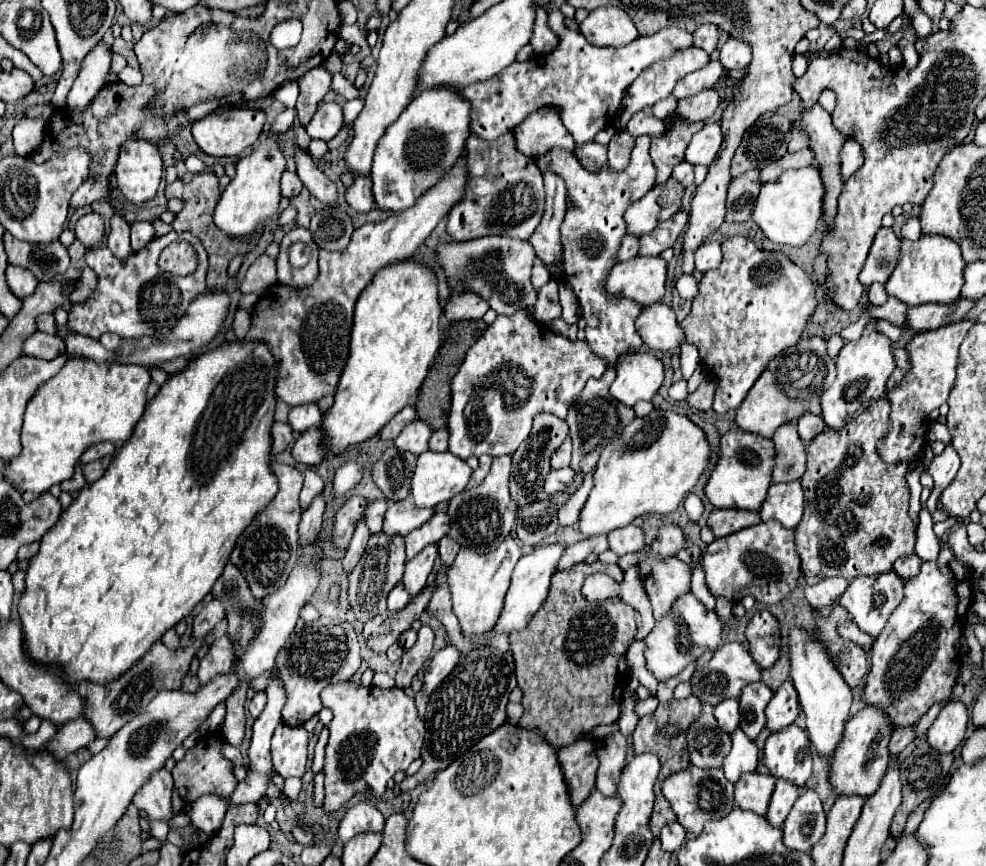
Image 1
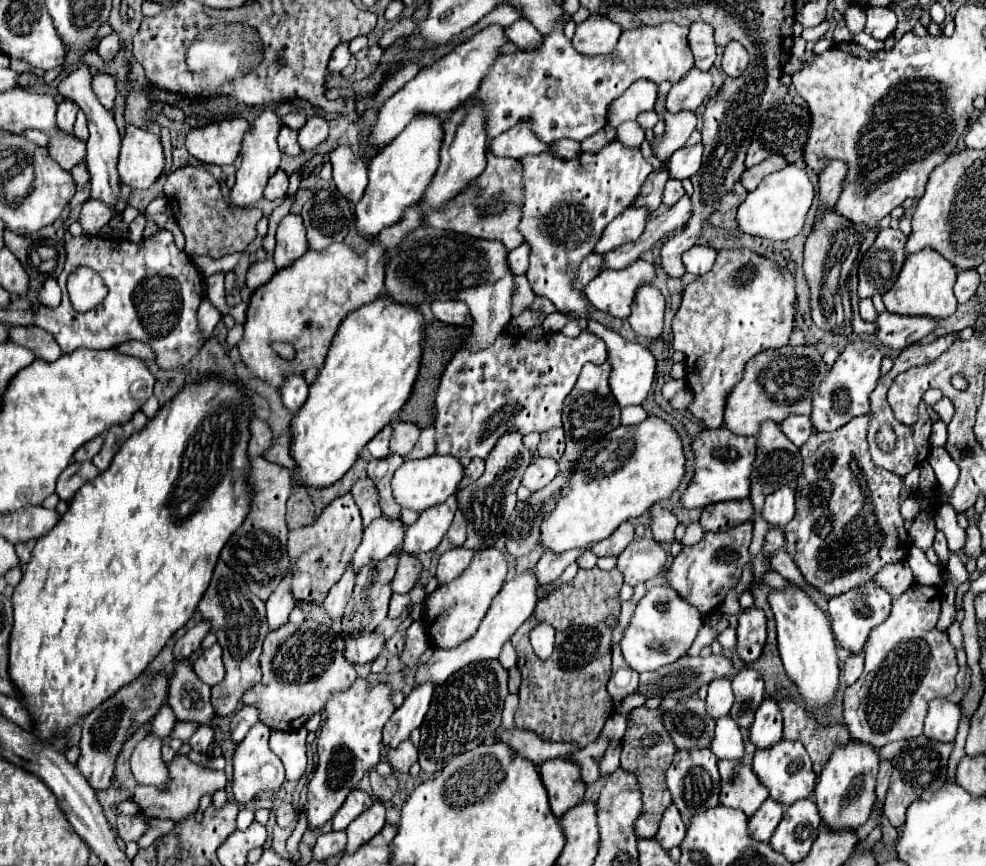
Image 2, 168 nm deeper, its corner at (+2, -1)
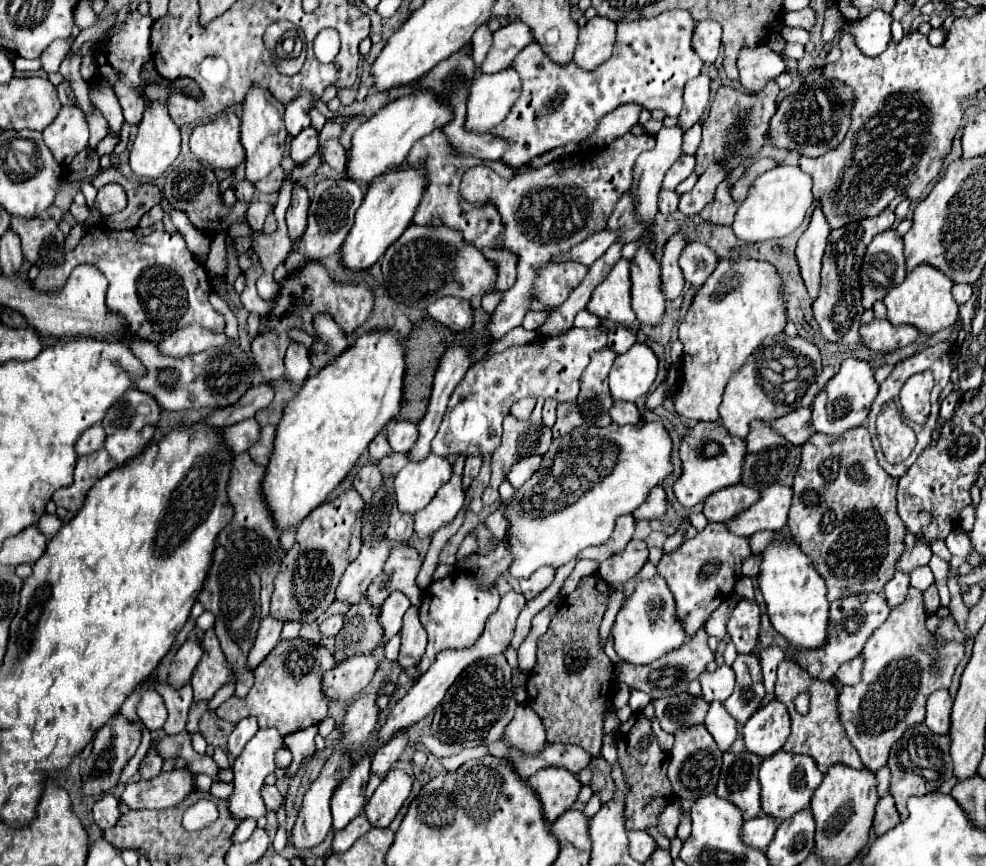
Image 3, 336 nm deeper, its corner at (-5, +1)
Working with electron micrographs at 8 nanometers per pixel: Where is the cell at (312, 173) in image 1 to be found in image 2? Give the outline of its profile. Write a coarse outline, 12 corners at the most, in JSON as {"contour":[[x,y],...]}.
{"contour":[[282,125],[278,147],[286,155],[298,155],[298,131]]}

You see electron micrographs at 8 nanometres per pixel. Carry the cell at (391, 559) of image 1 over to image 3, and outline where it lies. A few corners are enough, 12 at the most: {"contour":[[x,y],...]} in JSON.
{"contour":[[363,599],[345,613],[335,639],[343,661],[373,651],[383,637],[379,605]]}

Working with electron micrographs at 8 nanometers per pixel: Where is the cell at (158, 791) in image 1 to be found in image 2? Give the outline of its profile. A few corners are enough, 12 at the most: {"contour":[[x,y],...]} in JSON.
{"contour":[[146,735],[134,747],[130,767],[138,783],[164,787],[162,739]]}

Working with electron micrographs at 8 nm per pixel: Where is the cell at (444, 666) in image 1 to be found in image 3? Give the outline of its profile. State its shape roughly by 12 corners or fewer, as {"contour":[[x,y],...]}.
{"contour":[[407,729],[395,733],[371,761],[371,771],[385,775],[409,743]]}

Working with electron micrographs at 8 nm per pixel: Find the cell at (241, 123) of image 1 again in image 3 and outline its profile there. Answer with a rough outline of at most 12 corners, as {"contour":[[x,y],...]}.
{"contour":[[223,113],[193,129],[191,151],[217,169],[245,161],[241,121]]}

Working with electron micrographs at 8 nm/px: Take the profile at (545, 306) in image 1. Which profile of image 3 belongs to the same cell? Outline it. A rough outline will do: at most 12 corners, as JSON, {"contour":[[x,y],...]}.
{"contour":[[529,311],[523,319],[525,329],[539,329],[549,311]]}

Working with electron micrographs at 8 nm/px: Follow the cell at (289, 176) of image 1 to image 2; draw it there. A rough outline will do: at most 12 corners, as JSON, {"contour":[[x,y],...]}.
{"contour":[[282,169],[270,177],[264,199],[282,199],[288,175]]}

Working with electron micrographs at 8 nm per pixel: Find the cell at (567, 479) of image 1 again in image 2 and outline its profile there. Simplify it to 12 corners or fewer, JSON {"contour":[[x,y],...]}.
{"contour":[[536,457],[522,475],[530,491],[546,487],[558,475],[554,459]]}

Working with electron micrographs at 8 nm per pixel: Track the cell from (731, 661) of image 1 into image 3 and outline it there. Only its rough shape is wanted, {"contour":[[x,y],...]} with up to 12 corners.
{"contour":[[701,629],[649,665],[615,675],[653,699],[681,695],[715,661]]}

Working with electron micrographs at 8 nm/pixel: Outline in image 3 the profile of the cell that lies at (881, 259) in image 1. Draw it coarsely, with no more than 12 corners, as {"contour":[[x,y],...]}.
{"contour":[[887,229],[863,259],[863,307],[901,285],[903,239]]}

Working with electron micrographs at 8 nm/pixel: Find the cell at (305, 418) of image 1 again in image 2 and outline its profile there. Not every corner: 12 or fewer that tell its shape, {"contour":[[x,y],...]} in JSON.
{"contour":[[288,373],[282,403],[296,413],[308,397],[304,375]]}

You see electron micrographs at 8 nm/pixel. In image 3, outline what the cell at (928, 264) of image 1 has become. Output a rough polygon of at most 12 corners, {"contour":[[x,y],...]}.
{"contour":[[919,265],[885,295],[887,319],[937,333],[959,319],[953,281]]}

